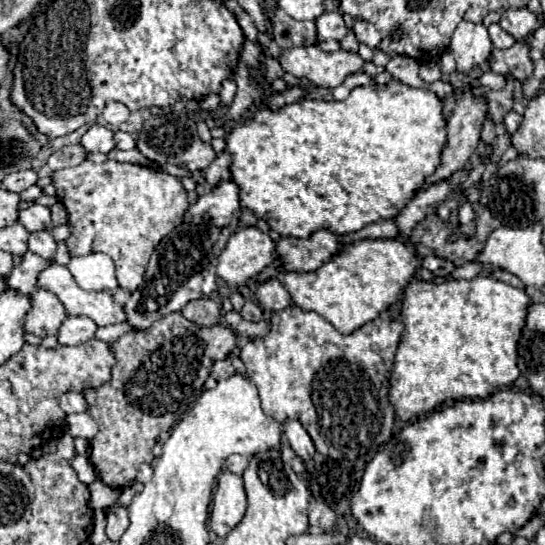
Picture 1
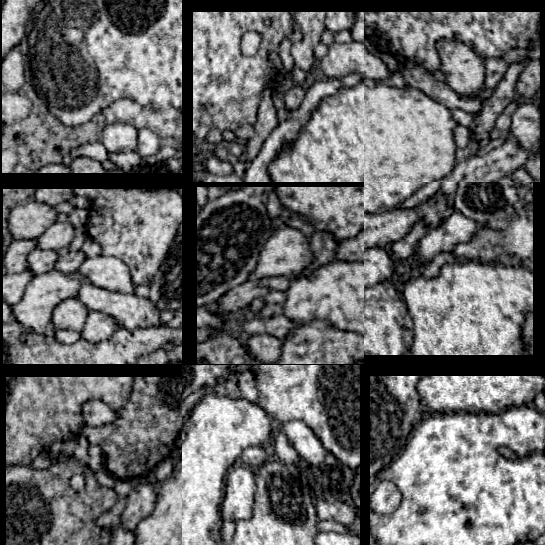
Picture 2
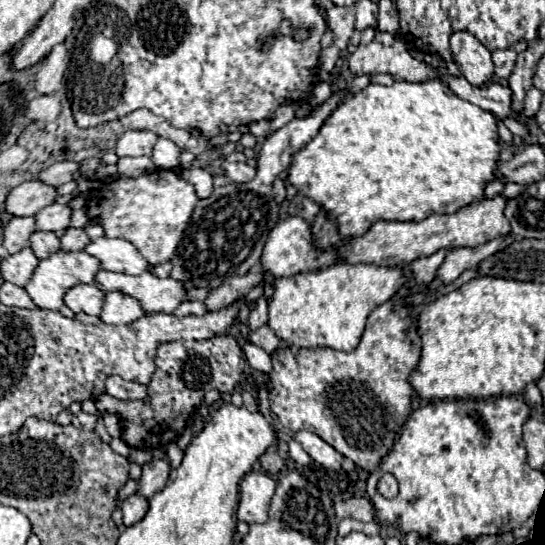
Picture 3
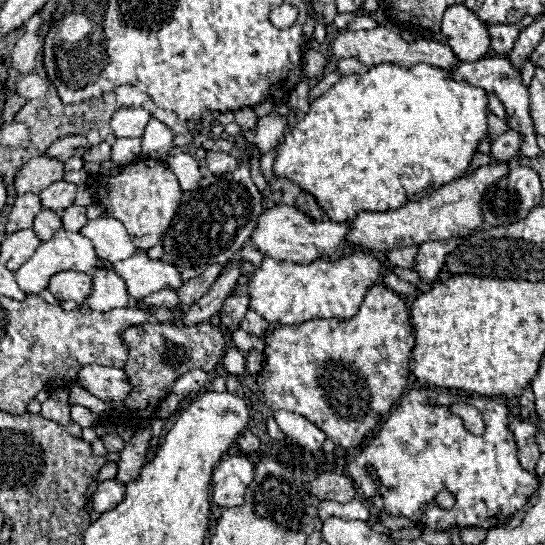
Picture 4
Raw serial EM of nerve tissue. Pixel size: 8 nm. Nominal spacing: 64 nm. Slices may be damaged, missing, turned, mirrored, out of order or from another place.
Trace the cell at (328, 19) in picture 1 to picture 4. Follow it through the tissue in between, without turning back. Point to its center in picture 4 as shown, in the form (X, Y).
(349, 0)

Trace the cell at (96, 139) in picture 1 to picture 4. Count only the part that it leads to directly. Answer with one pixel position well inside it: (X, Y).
(130, 122)

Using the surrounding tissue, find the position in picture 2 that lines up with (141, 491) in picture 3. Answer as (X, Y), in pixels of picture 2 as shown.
(130, 517)

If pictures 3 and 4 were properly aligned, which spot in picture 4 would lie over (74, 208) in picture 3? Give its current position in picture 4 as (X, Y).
(72, 189)

